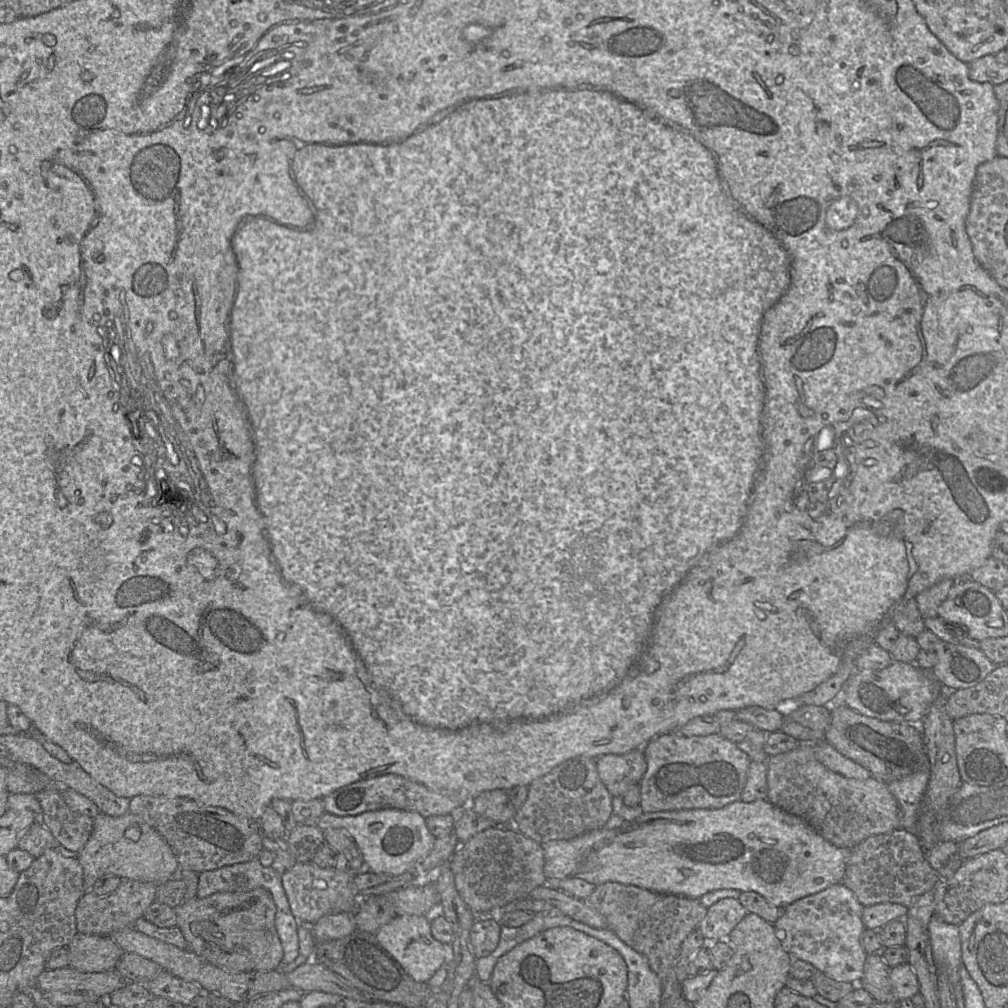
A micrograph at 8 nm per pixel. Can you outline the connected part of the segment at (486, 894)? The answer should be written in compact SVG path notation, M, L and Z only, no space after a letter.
M508 826L490 827L477 833L458 846L448 863L459 895L477 917L528 898L532 890L547 881L542 845Z

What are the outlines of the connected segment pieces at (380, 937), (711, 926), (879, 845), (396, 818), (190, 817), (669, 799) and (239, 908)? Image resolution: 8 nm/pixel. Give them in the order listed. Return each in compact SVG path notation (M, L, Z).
M397 916L375 935L379 944L399 963L404 972L417 982L427 983L448 960L449 946L432 936L431 916Z
M721 899L708 908L697 930L708 943L727 941L730 932L747 913L739 899Z
M903 828L870 836L855 846L842 879L863 907L899 903L908 908L922 894L934 891L940 882L938 873L925 858L925 850L918 837Z
M396 808L369 810L353 816L337 816L324 812L315 825L321 830L345 829L360 850L366 870L395 876L418 867L422 859L432 850L436 839L429 831L422 815L415 811Z
M139 795L131 798L129 812L140 816L165 839L181 870L200 874L248 862L257 858L263 849L259 821L238 816L221 807L202 805L188 798Z
M665 733L642 749L647 769L639 782L639 806L644 813L722 808L742 795L751 759L718 733L703 736Z
M264 888L195 897L177 907L176 914L188 950L215 966L232 972L252 972L276 970L281 965L283 949L275 927L276 906Z

